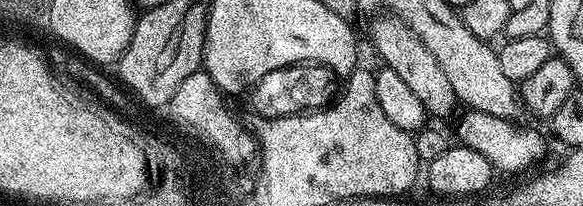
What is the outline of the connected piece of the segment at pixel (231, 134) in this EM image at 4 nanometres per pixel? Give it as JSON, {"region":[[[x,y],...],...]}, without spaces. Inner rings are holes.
{"region":[[[200,69],[189,73],[181,85],[177,85],[177,93],[173,93],[169,104],[169,112],[176,124],[184,128],[192,127],[195,133],[215,139],[215,143],[227,152],[228,158],[233,161],[241,161],[248,165],[255,165],[260,162],[261,152],[259,141],[254,134],[251,135],[239,124],[239,119],[227,108],[224,92],[220,91],[218,85],[209,77],[206,70]]]}

